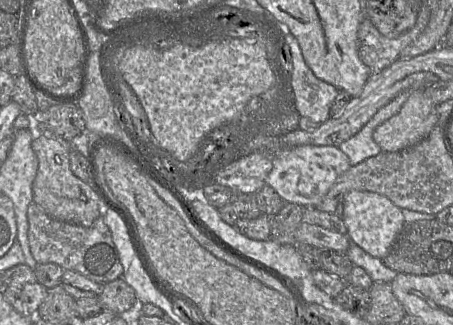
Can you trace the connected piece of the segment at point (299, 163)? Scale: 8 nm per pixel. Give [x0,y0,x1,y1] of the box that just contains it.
[265,145,350,207]

